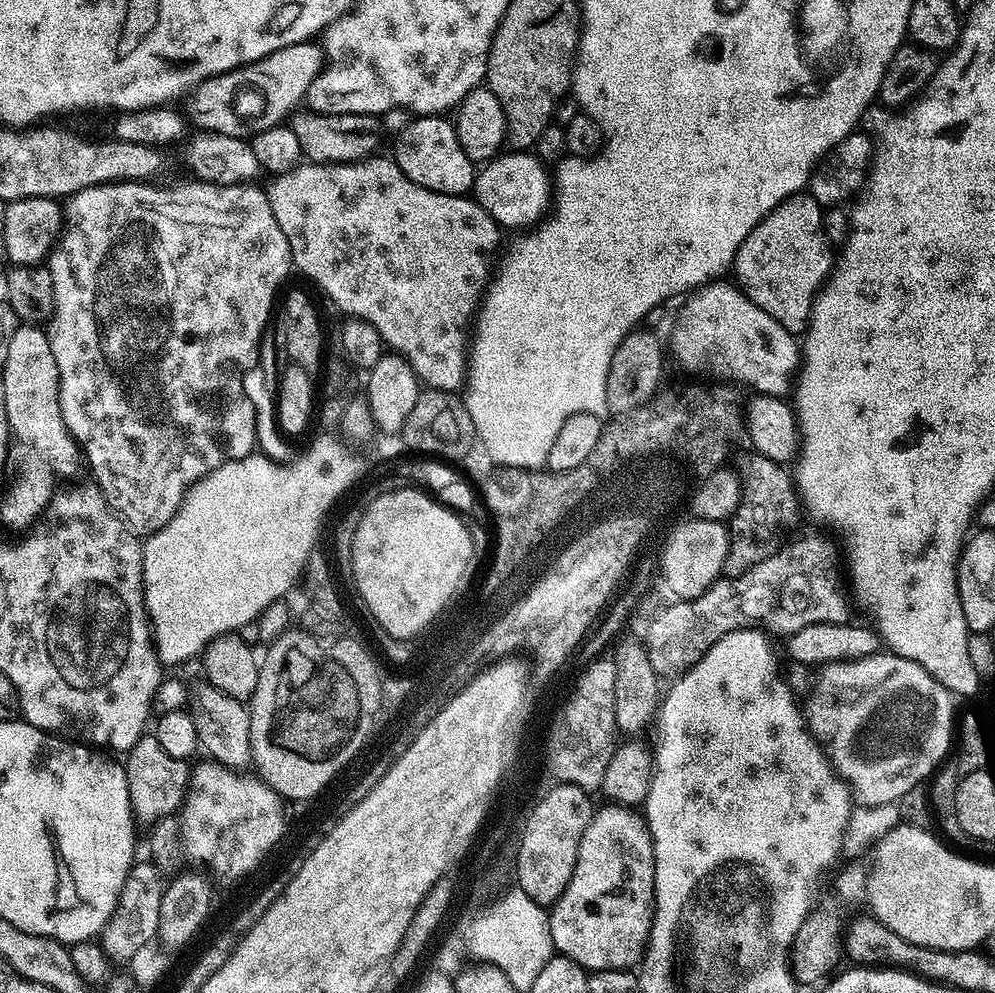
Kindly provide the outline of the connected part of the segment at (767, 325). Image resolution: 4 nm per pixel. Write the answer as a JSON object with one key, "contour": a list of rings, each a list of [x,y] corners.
{"contour":[[[717,278],[702,284],[683,301],[685,304],[681,306],[680,313],[672,324],[672,337],[666,340],[671,359],[673,356],[686,371],[693,372],[696,375],[693,377],[696,378],[713,376],[716,380],[737,380],[740,384],[749,384],[751,391],[761,396],[787,397],[787,392],[789,395],[794,384],[793,373],[797,371],[802,355],[797,337],[774,322],[774,318],[770,318],[766,310],[758,310],[758,306],[754,306],[754,302],[750,302],[750,298],[746,298],[746,294],[735,283],[723,284],[724,282]]]}

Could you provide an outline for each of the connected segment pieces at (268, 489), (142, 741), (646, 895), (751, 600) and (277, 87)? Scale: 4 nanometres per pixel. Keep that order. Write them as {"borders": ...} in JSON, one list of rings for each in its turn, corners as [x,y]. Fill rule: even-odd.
{"borders":[[[[318,438],[314,446],[310,446],[310,454],[299,453],[294,460],[288,462],[284,468],[276,468],[276,463],[263,454],[253,454],[241,460],[231,460],[218,466],[210,474],[190,485],[184,493],[180,505],[170,522],[162,526],[162,530],[153,532],[143,541],[144,546],[144,605],[148,607],[148,618],[152,626],[152,639],[156,646],[156,655],[159,656],[161,665],[180,664],[191,656],[199,657],[214,638],[225,634],[235,633],[242,626],[253,623],[270,606],[270,602],[282,600],[287,597],[290,590],[297,586],[293,584],[292,575],[294,566],[300,564],[302,550],[308,549],[310,534],[316,531],[316,520],[320,520],[320,512],[328,508],[328,500],[340,492],[344,483],[348,482],[354,462],[331,438]]],[[[145,734],[140,736],[138,742],[134,742],[134,746],[128,749],[122,763],[126,774],[126,786],[130,796],[132,814],[139,823],[141,820],[145,826],[151,826],[157,820],[161,820],[162,817],[173,815],[184,803],[184,793],[188,790],[188,777],[190,775],[189,761],[170,758],[170,754],[166,754],[166,750],[162,750],[162,746],[158,746],[156,735]]],[[[611,802],[605,803],[605,805],[605,808],[597,807],[593,811],[590,822],[582,834],[582,842],[578,846],[578,858],[574,866],[574,874],[570,878],[566,890],[558,897],[555,904],[551,905],[548,917],[555,951],[559,955],[578,962],[585,970],[592,972],[605,972],[611,968],[632,970],[643,961],[644,949],[648,946],[648,930],[656,902],[656,895],[654,894],[654,846],[652,845],[652,835],[648,829],[648,823],[644,821],[644,817],[639,811],[633,810],[631,807]]],[[[808,536],[806,538],[800,538],[791,543],[785,543],[781,545],[781,548],[775,552],[774,555],[771,555],[770,558],[763,559],[762,562],[758,563],[756,566],[752,566],[750,570],[745,572],[742,575],[736,576],[722,576],[718,580],[715,581],[706,589],[702,595],[705,598],[708,598],[712,604],[714,604],[714,614],[716,614],[716,628],[728,628],[728,633],[737,632],[740,629],[748,629],[751,628],[753,630],[760,629],[769,635],[774,636],[774,634],[781,636],[781,638],[787,638],[792,636],[794,633],[797,633],[798,630],[802,630],[805,626],[810,626],[814,624],[846,624],[849,623],[850,616],[848,616],[848,604],[850,608],[849,599],[846,597],[846,592],[840,589],[840,580],[842,584],[842,576],[835,572],[836,564],[832,559],[838,556],[838,550],[832,546],[831,542],[828,540],[822,540],[818,536]]],[[[305,42],[286,46],[282,50],[274,50],[274,54],[266,58],[256,60],[252,64],[244,64],[241,68],[235,68],[217,76],[211,76],[209,80],[196,85],[191,92],[187,93],[183,101],[183,104],[185,103],[184,108],[182,107],[183,115],[191,127],[193,124],[193,129],[232,135],[234,138],[247,141],[257,136],[262,130],[270,130],[276,124],[285,123],[305,103],[314,78],[318,78],[320,69],[325,63],[323,47],[316,42]]]]}

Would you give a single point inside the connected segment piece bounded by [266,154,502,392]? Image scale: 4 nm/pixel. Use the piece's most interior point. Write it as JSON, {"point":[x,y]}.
{"point":[414,263]}

